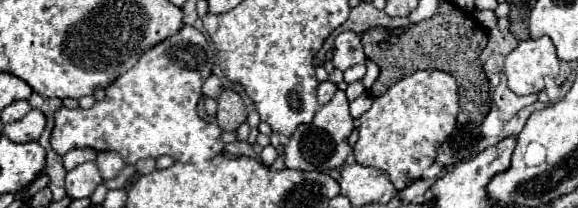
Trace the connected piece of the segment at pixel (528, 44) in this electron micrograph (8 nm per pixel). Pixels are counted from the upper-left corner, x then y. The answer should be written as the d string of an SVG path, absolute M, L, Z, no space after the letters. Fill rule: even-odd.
M548 36L524 40L506 56L504 74L508 76L508 88L514 94L540 92L546 86L546 78L558 76L558 64L556 48Z

